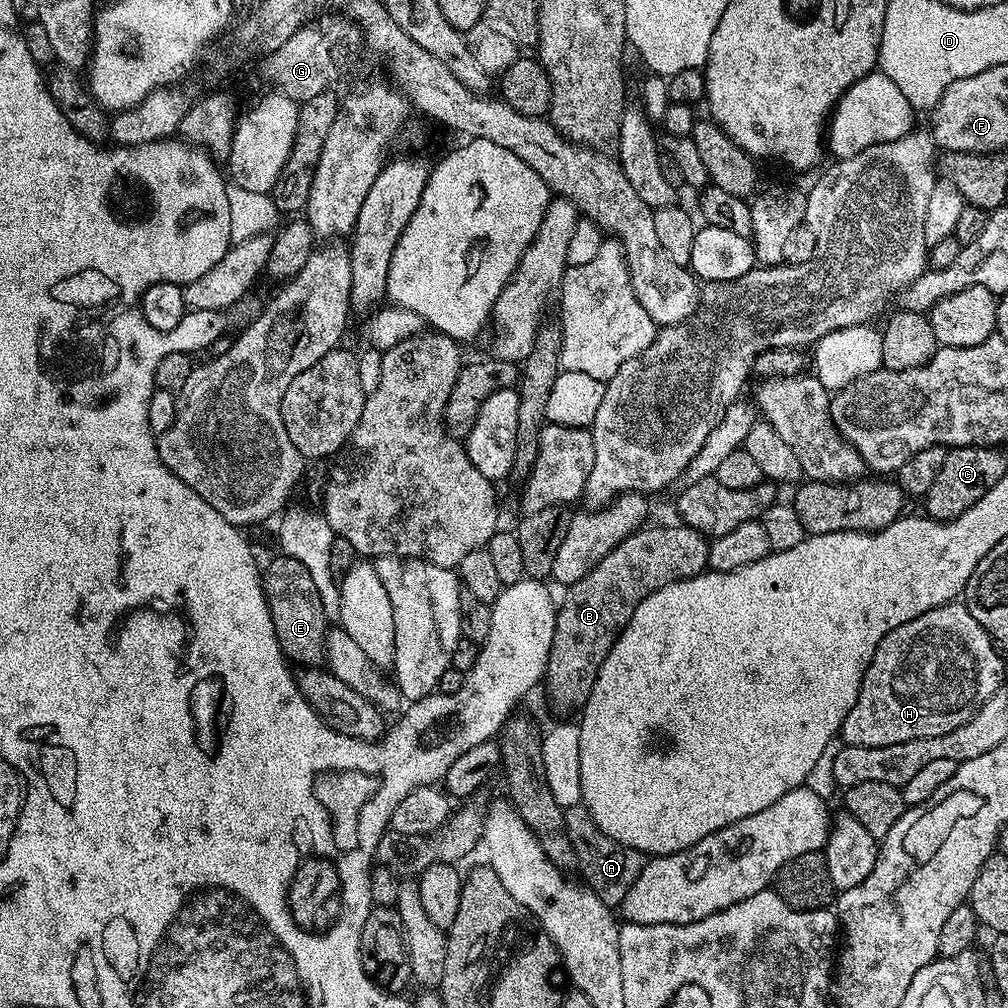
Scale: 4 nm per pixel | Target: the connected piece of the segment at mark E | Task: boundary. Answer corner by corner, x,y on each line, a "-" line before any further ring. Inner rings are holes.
283,554
277,557
261,573
263,594
270,610
271,622
274,624
275,637
280,649
291,663
303,667
317,667
324,659
325,634
329,629
325,607
321,595
314,585
310,570
297,559

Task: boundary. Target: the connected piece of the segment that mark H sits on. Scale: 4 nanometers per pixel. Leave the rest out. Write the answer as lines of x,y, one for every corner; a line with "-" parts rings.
953,602
943,604
941,608
926,610
926,614
890,630
890,634
886,634
886,638
882,638
882,642
874,650
874,658
862,678
862,686
858,690
858,702
854,702
854,710
850,710
850,714
846,714
846,718
842,722
838,733
839,739
847,746
873,748
874,746
894,746
898,742
910,742
918,738
934,738
938,734
946,734
950,730
956,730
958,726
962,726
967,720
971,720
972,715
1005,683
1004,664
1006,664
1005,657
996,651
990,634
986,634
986,630
978,622
978,618
974,618
974,614
970,614
967,604

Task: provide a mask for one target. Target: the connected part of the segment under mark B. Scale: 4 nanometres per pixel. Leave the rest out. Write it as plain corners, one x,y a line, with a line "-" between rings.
645,526
640,531
630,534
598,562
590,574
586,574
578,582
567,585
564,601
559,601
554,626
554,642
550,646
550,658
544,671
543,687
548,687
548,700
560,712
572,712
583,709
590,698
590,690
594,690
594,682
598,678
598,670
606,658
606,654
614,646
614,642
622,634
622,630
630,622
634,610
654,590
666,586
670,582
685,580
691,576
699,576
708,568
709,537
698,530
687,526
680,528
651,528

